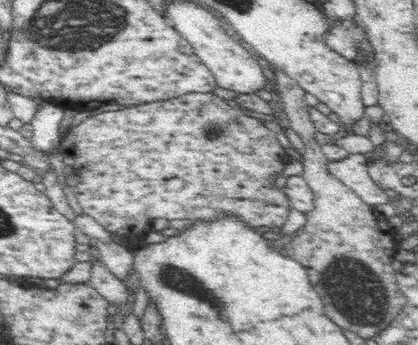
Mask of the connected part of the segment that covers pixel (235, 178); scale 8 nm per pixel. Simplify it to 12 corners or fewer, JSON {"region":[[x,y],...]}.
{"region":[[212,92],[88,115],[83,213],[281,228],[277,134]]}

